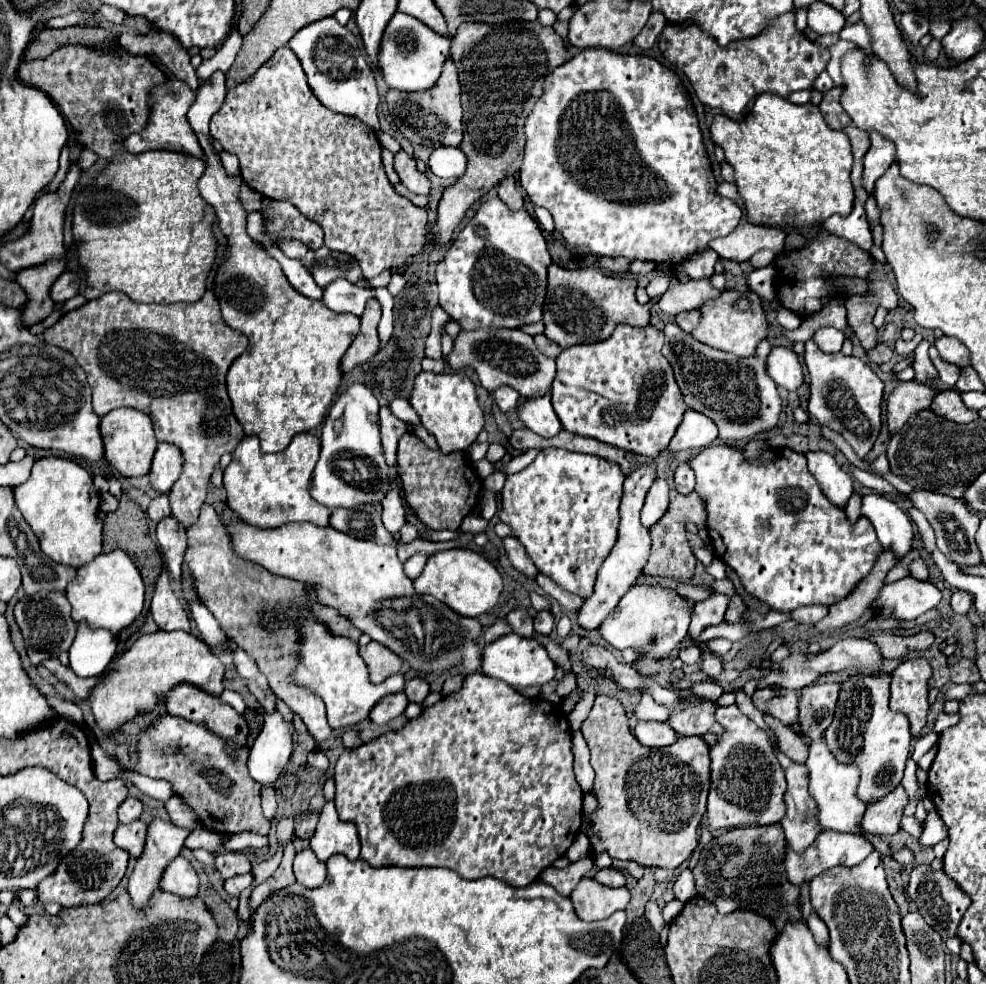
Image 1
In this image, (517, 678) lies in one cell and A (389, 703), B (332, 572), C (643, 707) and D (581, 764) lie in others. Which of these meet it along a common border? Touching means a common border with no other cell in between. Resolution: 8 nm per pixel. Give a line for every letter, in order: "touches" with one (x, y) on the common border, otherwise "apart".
A: apart
B: touches (481, 654)
C: apart
D: apart

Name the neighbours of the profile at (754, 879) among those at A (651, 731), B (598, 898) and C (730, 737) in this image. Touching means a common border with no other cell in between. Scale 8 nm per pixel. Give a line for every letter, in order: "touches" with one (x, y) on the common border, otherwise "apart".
A: apart
B: apart
C: touches (766, 824)

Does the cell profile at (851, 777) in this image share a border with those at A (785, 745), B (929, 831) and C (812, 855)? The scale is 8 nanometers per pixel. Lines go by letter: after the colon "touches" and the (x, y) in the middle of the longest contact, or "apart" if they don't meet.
A: touches (807, 754)
B: apart
C: touches (839, 831)

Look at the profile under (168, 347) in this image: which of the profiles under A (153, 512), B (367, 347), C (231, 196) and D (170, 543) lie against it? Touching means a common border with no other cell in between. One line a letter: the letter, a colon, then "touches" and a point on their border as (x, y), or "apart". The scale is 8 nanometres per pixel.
A: touches (169, 503)
B: apart
C: touches (233, 361)
D: touches (178, 520)

